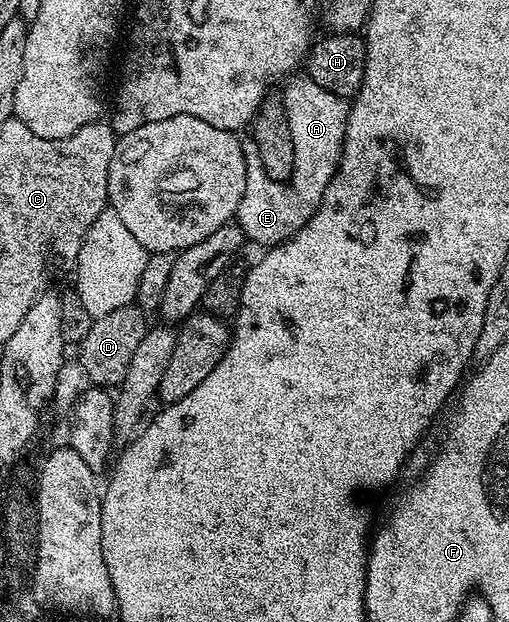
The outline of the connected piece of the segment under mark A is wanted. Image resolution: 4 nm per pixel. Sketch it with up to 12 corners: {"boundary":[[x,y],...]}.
{"boundary":[[307,76],[282,101],[295,144],[296,227],[320,206],[349,103]]}

